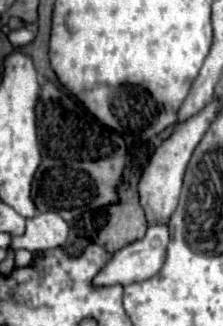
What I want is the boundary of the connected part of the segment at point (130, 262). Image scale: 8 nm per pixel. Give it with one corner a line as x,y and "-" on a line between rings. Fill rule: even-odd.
164,224
150,226
142,240
128,244
126,248
118,250
112,256
112,260
94,278
94,284
128,286
132,282
142,282
156,276
164,266
166,246
168,246
168,226

